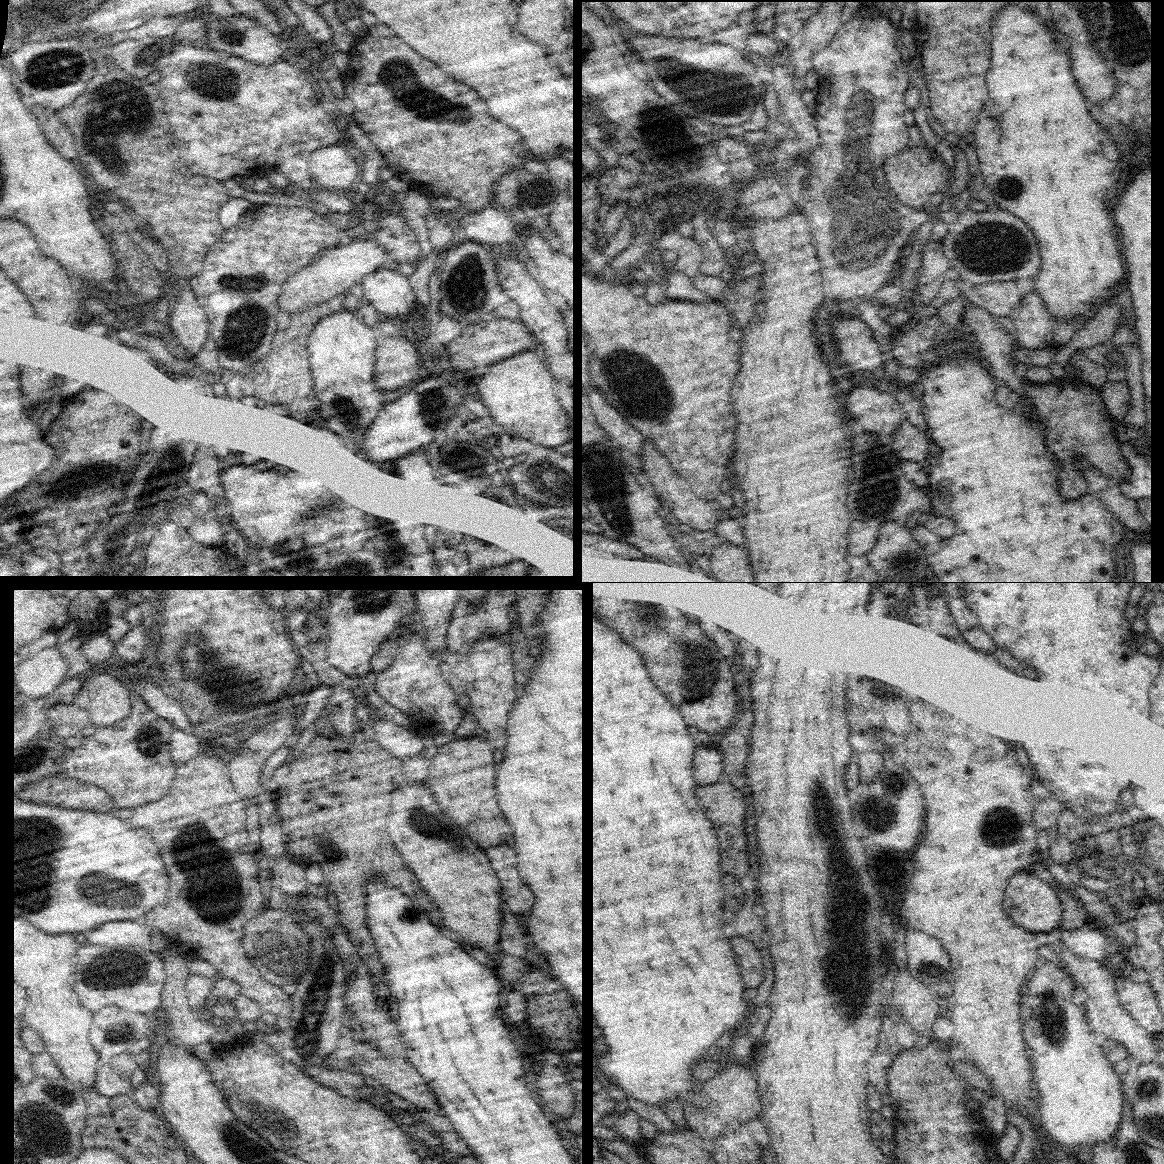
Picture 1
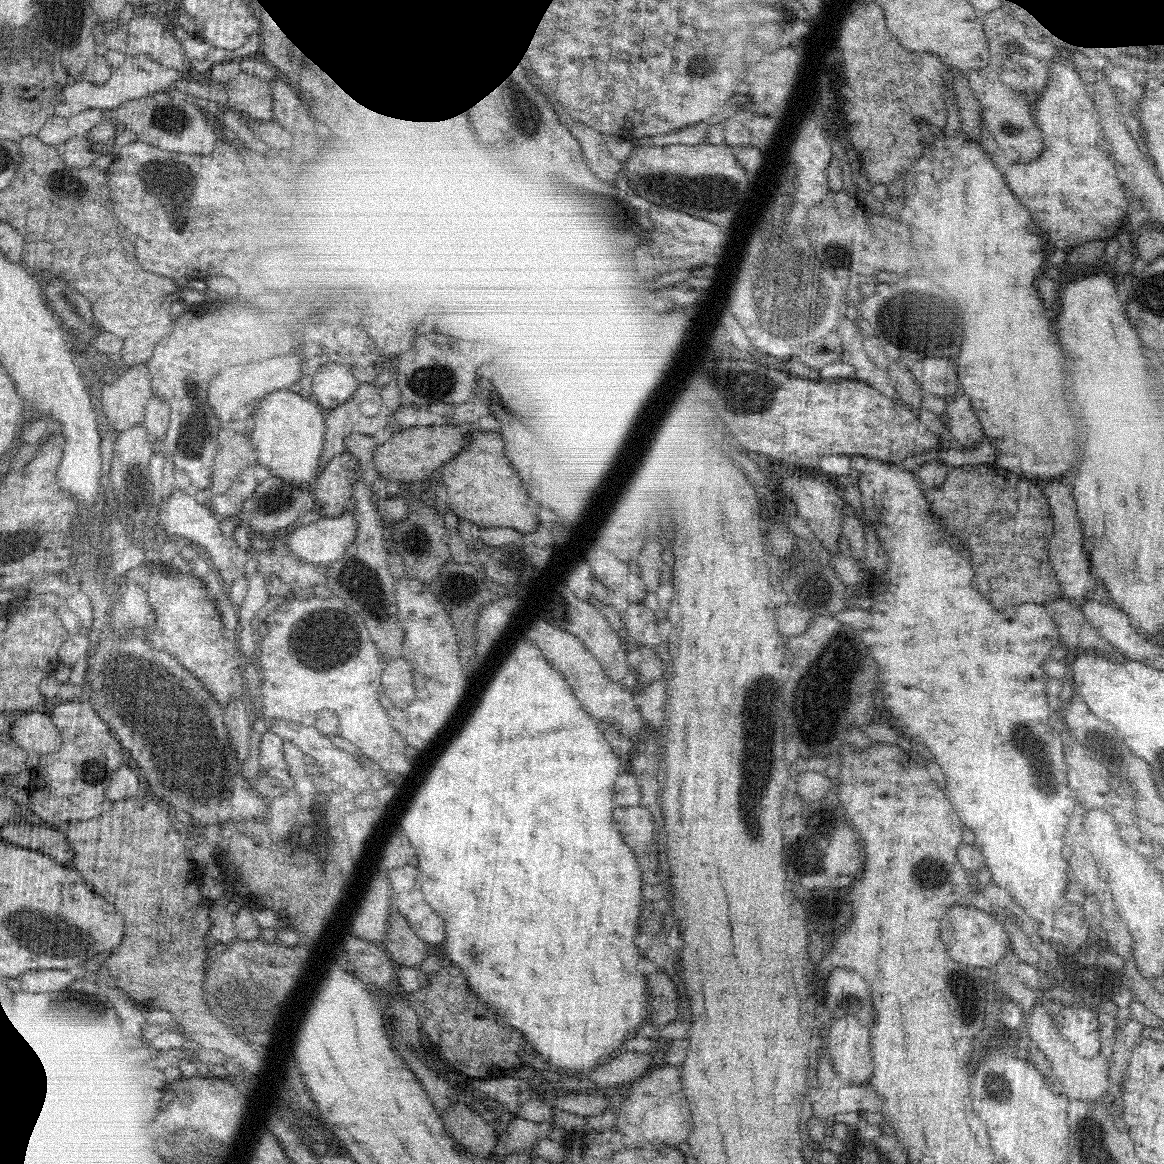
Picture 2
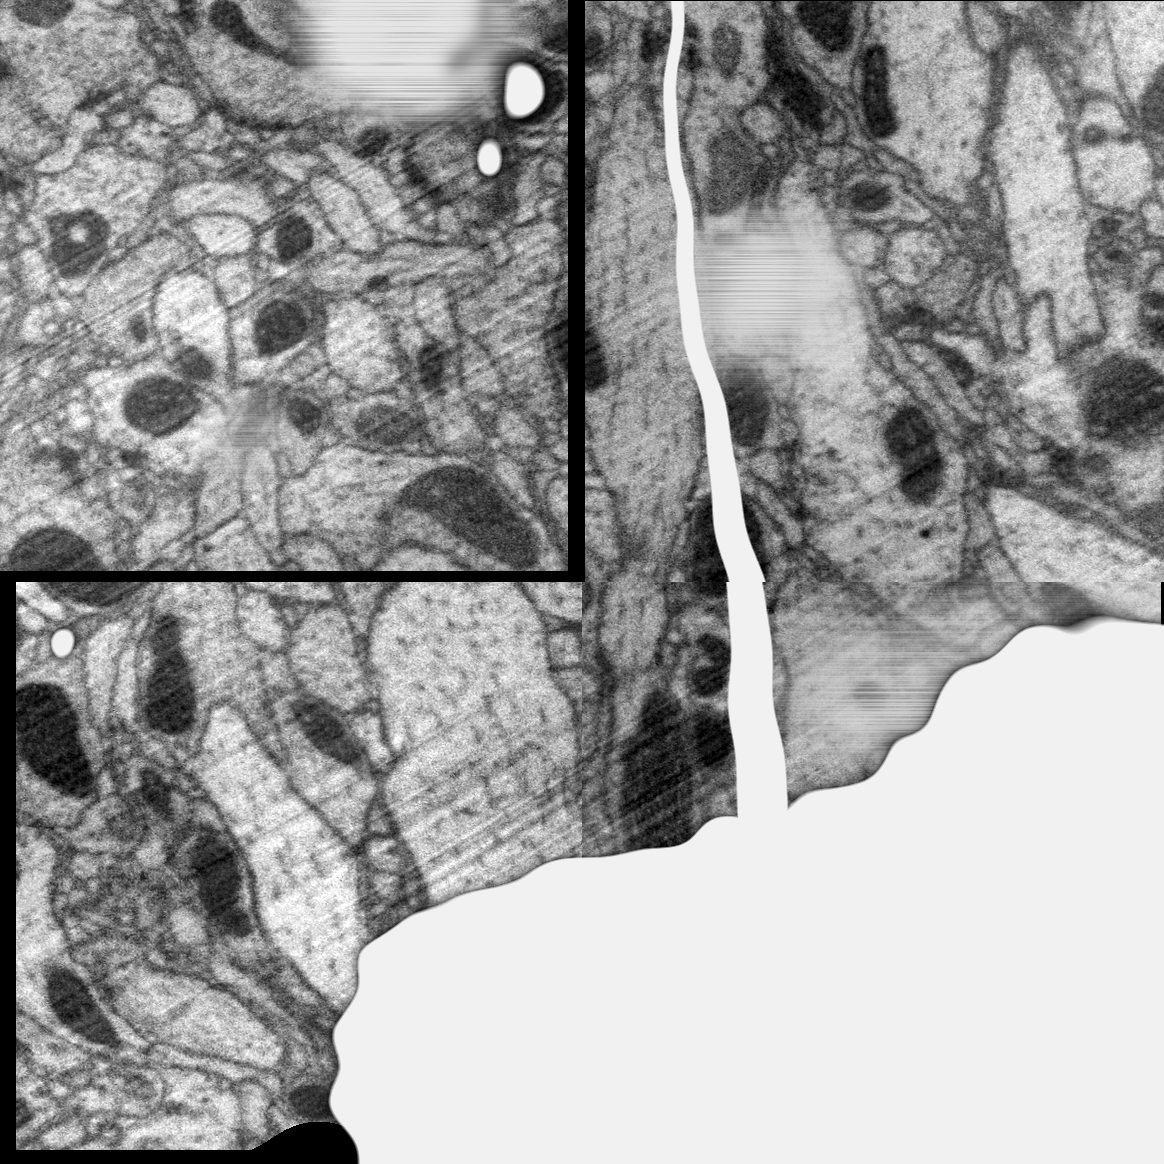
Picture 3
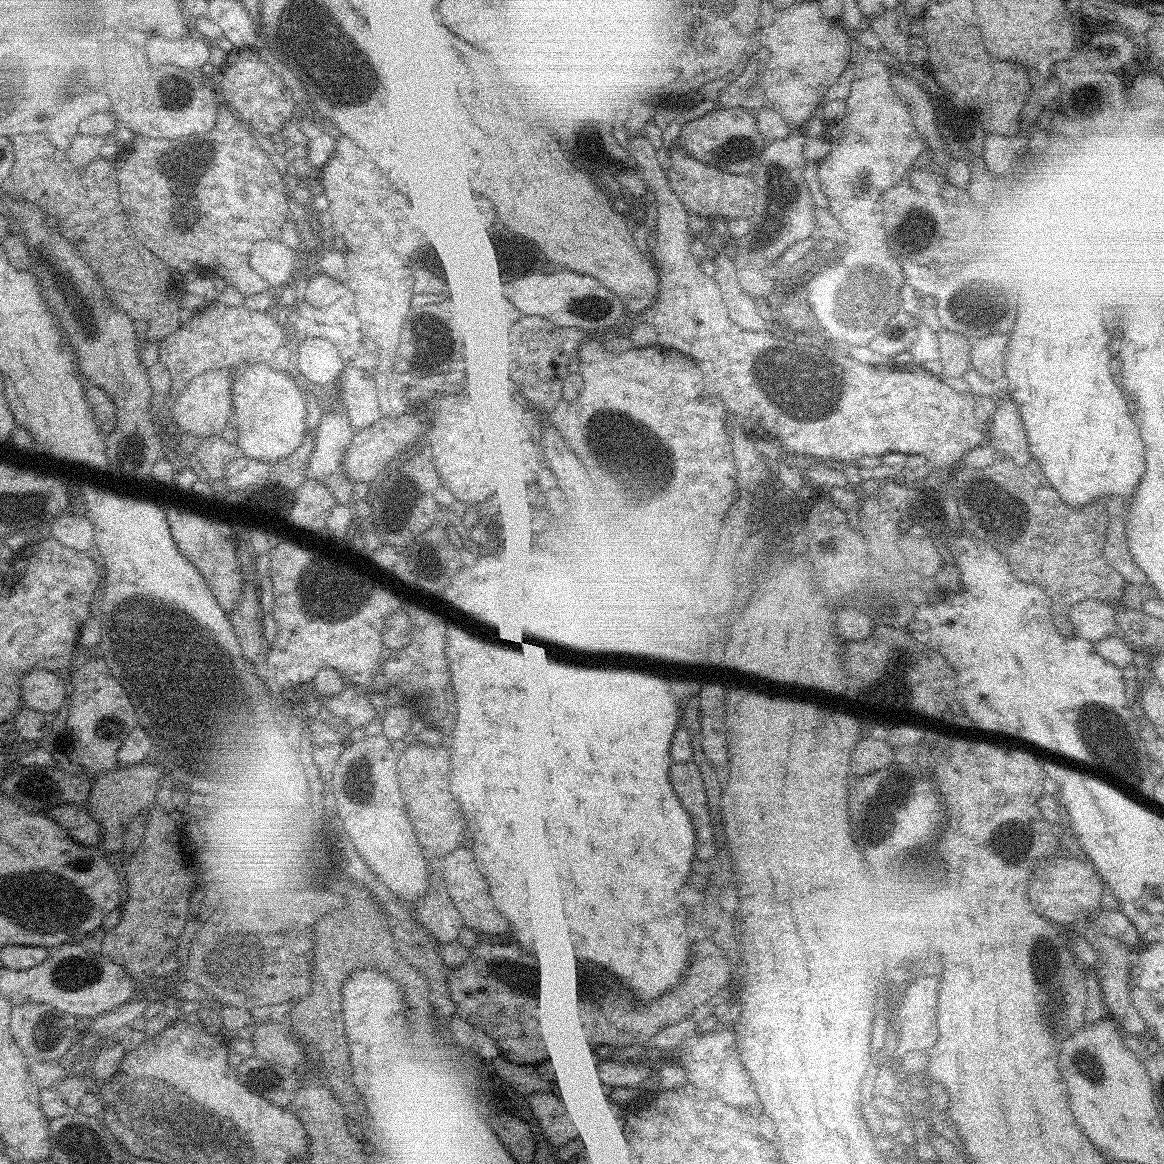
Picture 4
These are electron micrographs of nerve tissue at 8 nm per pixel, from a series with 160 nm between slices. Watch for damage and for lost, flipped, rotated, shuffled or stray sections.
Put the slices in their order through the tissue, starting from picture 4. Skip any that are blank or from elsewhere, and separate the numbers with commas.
4, 2, 1, 3

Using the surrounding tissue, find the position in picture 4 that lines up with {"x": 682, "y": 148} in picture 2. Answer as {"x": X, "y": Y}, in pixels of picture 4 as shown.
{"x": 700, "y": 110}

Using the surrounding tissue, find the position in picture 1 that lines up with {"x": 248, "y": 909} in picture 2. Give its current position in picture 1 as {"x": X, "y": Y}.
{"x": 291, "y": 863}

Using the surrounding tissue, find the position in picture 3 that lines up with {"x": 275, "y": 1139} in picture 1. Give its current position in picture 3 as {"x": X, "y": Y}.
{"x": 123, "y": 1019}

